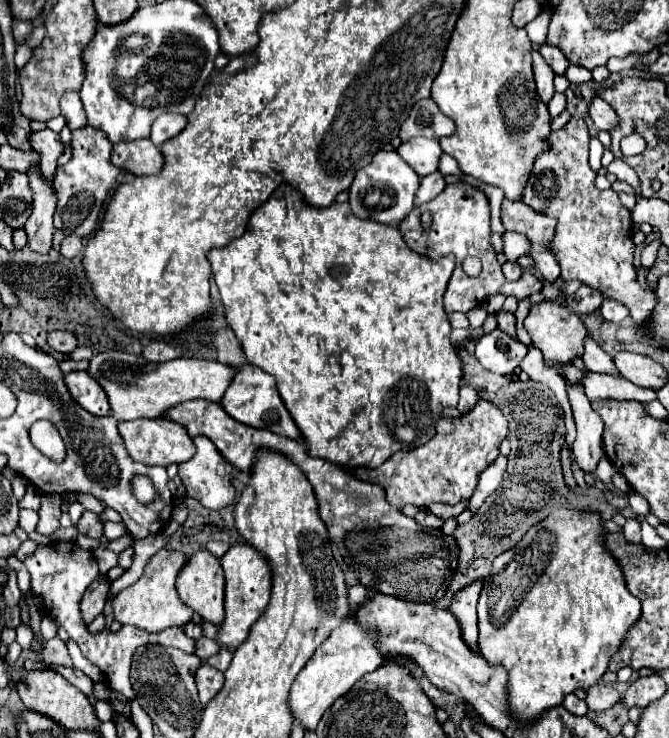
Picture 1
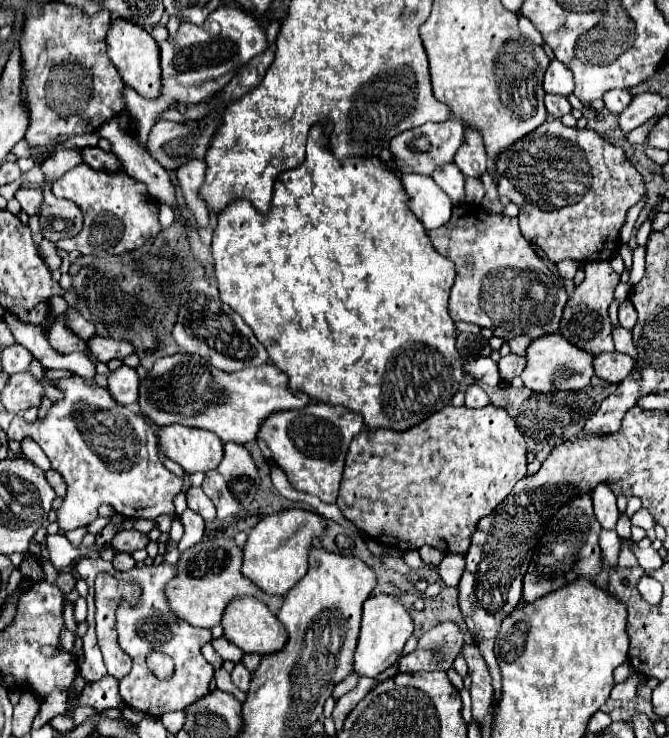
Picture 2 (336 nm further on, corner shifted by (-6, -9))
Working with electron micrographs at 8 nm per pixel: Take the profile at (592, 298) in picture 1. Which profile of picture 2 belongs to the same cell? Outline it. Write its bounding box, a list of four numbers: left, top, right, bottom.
[559,260,619,354]

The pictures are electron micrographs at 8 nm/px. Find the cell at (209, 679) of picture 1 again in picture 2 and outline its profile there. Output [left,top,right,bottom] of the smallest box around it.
[231,664,251,692]

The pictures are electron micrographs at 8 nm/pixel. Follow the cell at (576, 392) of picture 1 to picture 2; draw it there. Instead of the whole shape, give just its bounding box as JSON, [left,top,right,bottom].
[591,484,619,530]

